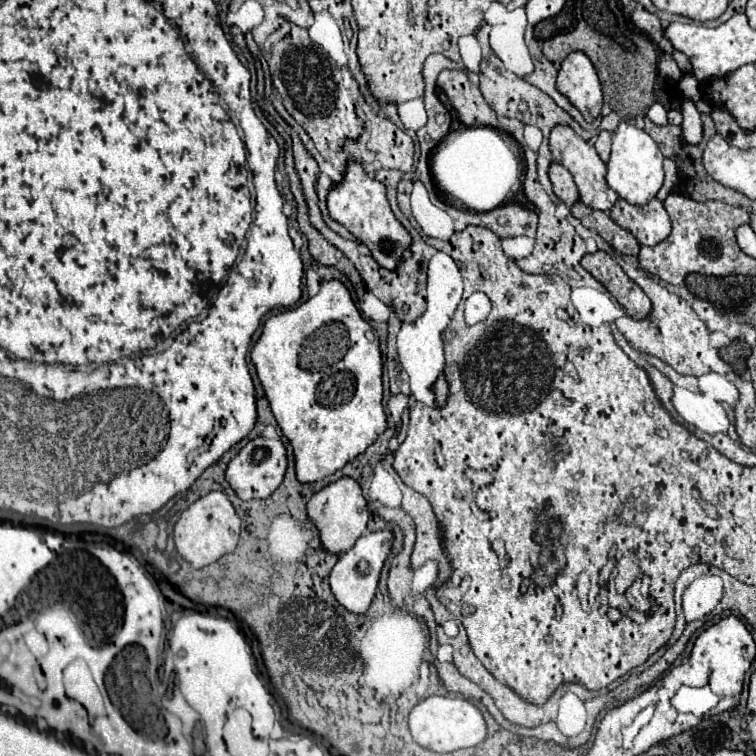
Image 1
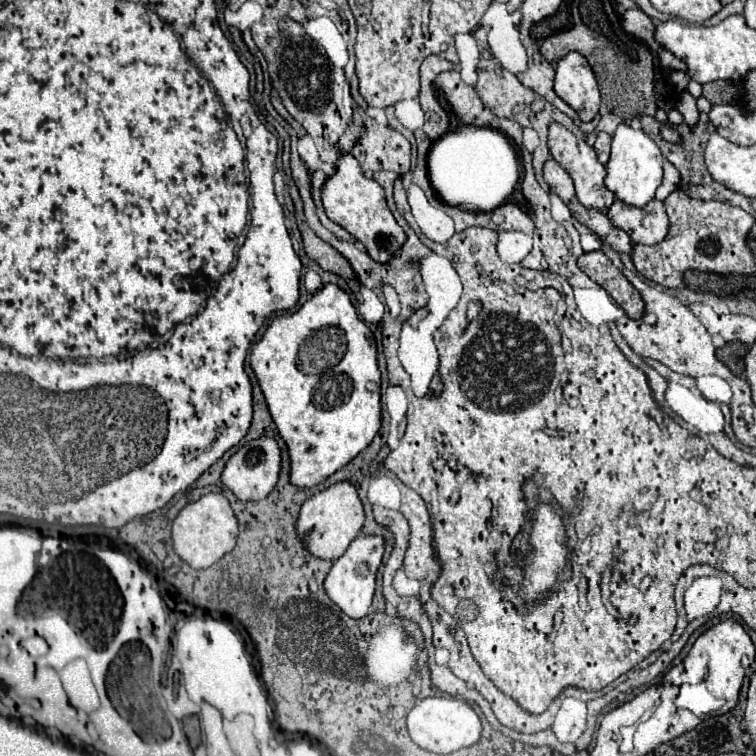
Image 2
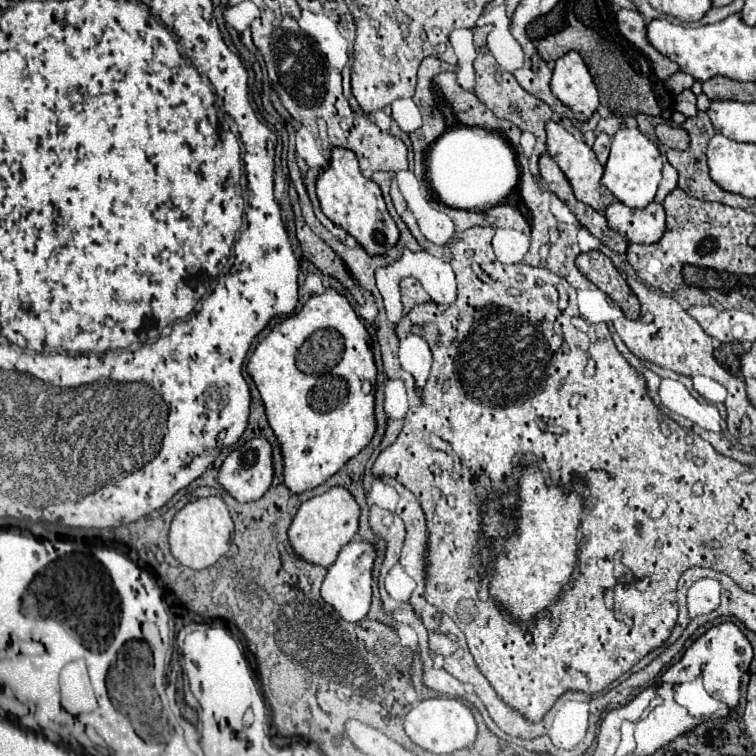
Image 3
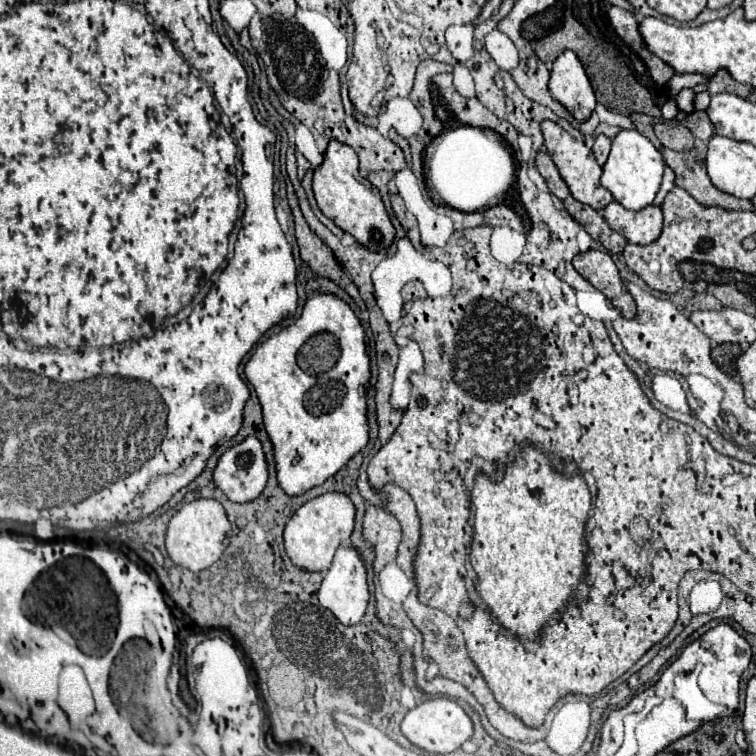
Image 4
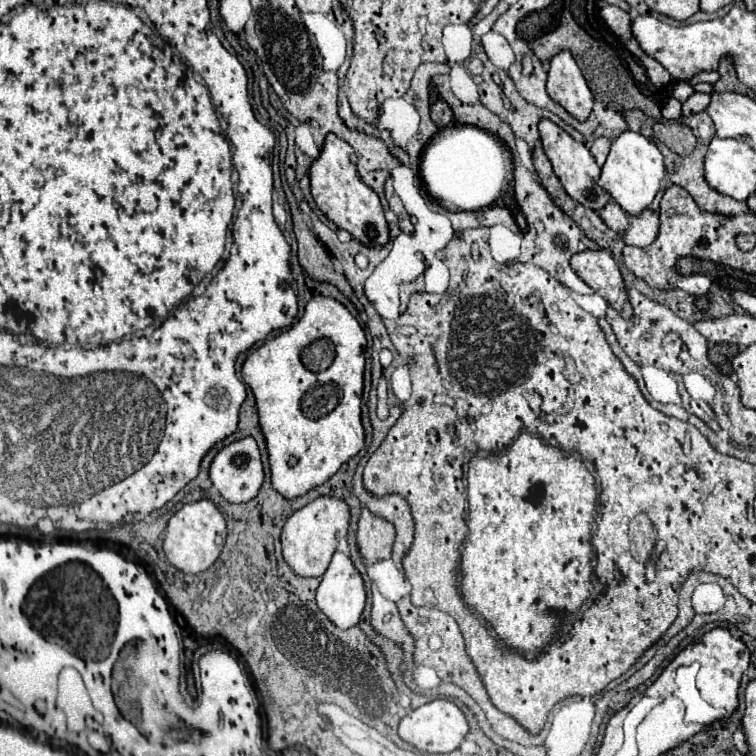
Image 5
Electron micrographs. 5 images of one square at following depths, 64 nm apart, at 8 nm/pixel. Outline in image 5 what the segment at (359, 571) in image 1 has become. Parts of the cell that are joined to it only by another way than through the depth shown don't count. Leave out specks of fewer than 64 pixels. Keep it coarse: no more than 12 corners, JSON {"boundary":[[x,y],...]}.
{"boundary":[[334,552],[316,604],[338,628],[360,622],[362,574]]}

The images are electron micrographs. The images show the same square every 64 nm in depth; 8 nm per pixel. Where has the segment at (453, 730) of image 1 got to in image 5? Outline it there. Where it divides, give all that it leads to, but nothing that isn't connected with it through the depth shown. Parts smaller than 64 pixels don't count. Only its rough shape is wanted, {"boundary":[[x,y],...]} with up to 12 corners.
{"boundary":[[446,698],[402,718],[398,734],[420,752],[448,754],[468,732]]}

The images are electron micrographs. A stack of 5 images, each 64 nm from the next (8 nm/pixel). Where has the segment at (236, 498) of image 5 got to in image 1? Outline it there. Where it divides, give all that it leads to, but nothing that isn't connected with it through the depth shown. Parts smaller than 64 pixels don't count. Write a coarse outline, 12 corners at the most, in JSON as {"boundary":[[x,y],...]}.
{"boundary":[[280,438],[250,440],[226,470],[242,500],[268,498],[284,480]]}

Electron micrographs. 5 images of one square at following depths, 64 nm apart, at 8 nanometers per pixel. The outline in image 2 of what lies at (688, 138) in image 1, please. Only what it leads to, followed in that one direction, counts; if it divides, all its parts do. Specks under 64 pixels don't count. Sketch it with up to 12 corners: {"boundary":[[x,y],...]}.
{"boundary":[[680,94],[678,112],[690,128],[696,128],[698,108],[696,100],[688,94]]}

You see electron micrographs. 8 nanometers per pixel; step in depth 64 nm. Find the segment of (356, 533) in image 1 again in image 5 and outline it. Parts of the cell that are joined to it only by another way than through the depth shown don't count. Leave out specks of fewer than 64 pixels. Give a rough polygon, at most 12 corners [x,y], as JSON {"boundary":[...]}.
{"boundary":[[320,496],[282,528],[282,554],[298,576],[322,576],[350,508]]}

